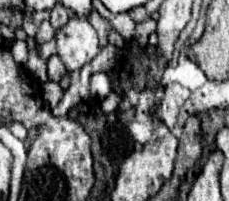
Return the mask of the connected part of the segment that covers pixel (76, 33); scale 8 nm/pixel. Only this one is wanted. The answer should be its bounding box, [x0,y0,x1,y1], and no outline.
[56,17,100,73]

